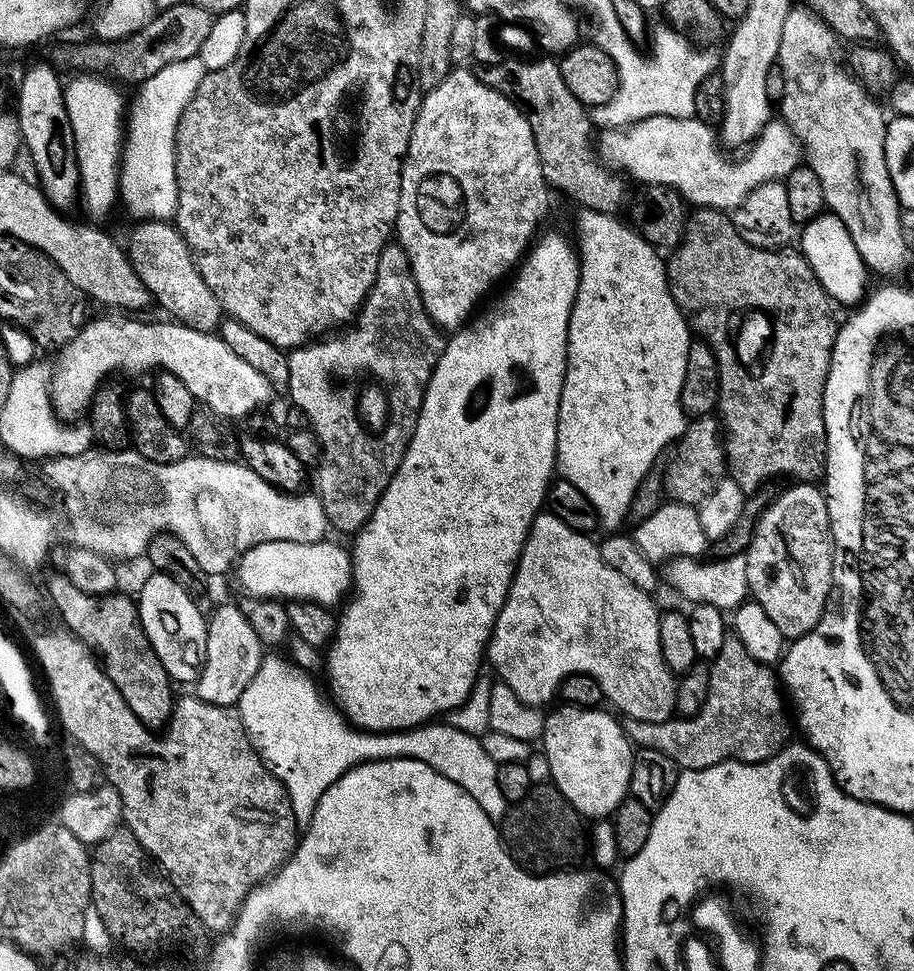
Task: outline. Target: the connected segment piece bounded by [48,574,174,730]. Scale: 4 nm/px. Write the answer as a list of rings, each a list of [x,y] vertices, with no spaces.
[[[63,574],[48,580],[48,596],[61,616],[63,627],[72,632],[88,647],[105,674],[114,682],[118,694],[134,710],[136,717],[153,730],[159,729],[171,715],[174,703],[174,681],[160,664],[158,654],[148,647],[144,627],[140,625],[140,609],[137,601],[128,596],[105,594],[92,596],[78,590],[74,582]]]

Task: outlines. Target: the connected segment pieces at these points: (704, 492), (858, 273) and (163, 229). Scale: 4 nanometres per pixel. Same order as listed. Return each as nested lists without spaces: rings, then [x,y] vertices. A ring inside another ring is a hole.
[[[712,414],[689,419],[671,452],[672,461],[664,468],[664,492],[668,495],[667,499],[677,504],[699,506],[726,476],[721,421]]]
[[[824,212],[803,225],[801,232],[799,251],[814,270],[821,286],[827,290],[828,296],[839,305],[840,303],[857,305],[867,293],[866,282],[870,274],[867,264],[854,246],[854,240],[846,225],[836,215]]]
[[[140,220],[129,234],[126,244],[128,260],[138,278],[152,295],[153,301],[161,304],[169,312],[173,321],[184,324],[194,330],[215,333],[220,327],[222,309],[214,290],[206,286],[198,266],[192,261],[186,242],[180,237],[175,223],[166,220]]]

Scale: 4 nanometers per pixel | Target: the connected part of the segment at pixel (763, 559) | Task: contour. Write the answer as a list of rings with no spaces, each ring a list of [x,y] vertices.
[[[796,482],[784,493],[777,495],[772,505],[760,515],[756,521],[754,538],[746,553],[746,582],[751,599],[766,614],[770,614],[770,622],[778,626],[778,630],[789,641],[805,636],[818,626],[828,605],[828,595],[832,589],[832,567],[836,544],[832,541],[832,523],[828,517],[828,501],[821,489],[812,482]]]

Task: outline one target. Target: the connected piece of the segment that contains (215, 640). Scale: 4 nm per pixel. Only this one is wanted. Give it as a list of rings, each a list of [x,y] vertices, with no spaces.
[[[239,603],[220,604],[207,617],[206,658],[194,685],[194,694],[214,706],[231,708],[239,705],[242,690],[250,686],[250,678],[258,674],[258,666],[266,655],[265,645],[254,634],[246,614],[242,614]]]

